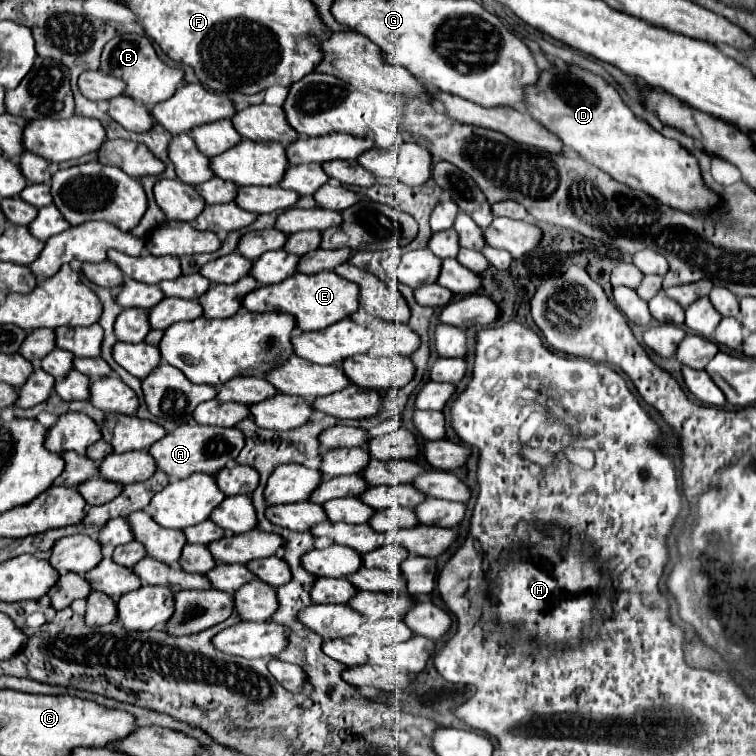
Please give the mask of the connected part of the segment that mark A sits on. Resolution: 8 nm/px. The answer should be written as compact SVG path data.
M181 424L175 432L167 434L155 442L149 454L157 460L157 468L163 470L171 480L183 480L195 472L217 474L229 462L237 460L241 448L245 446L245 436L239 428L217 428L201 424Z

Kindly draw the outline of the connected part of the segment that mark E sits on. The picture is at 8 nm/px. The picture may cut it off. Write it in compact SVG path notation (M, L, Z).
M335 272L319 274L295 274L279 284L259 286L243 298L243 306L249 312L285 312L297 318L297 326L303 332L323 330L335 322L341 322L359 308L359 286L341 278Z

